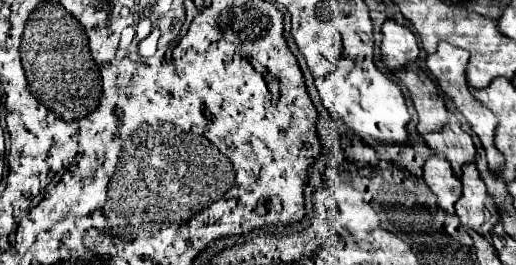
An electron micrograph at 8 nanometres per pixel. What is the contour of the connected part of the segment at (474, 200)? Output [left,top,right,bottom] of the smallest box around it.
[455,163,499,237]

